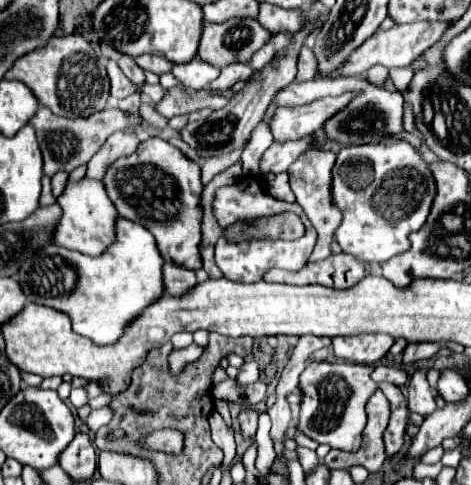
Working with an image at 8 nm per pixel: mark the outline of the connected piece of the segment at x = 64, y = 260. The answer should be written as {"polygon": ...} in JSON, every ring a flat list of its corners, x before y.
{"polygon":[[122,216,116,218,116,240,108,252,86,256,48,244,24,262,16,274,28,302,50,306,70,316,72,330,90,338,96,344,112,344,122,334,126,324,136,318,146,306,162,296,162,256,154,236]]}

